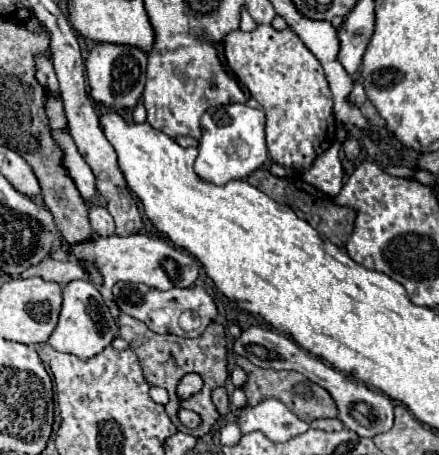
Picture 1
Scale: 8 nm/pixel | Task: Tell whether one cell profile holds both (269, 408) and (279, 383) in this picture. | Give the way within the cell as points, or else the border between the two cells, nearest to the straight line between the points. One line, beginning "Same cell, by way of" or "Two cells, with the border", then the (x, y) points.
Two cells, with the border (249, 404), (254, 406), (264, 399), (275, 397), (282, 401), (292, 413), (300, 417), (302, 421), (310, 424)

